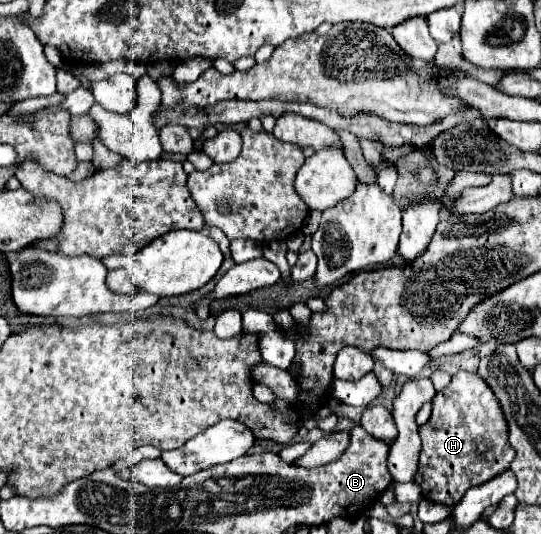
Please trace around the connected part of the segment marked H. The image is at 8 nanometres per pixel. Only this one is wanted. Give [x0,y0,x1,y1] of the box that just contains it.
[415,372,515,506]

